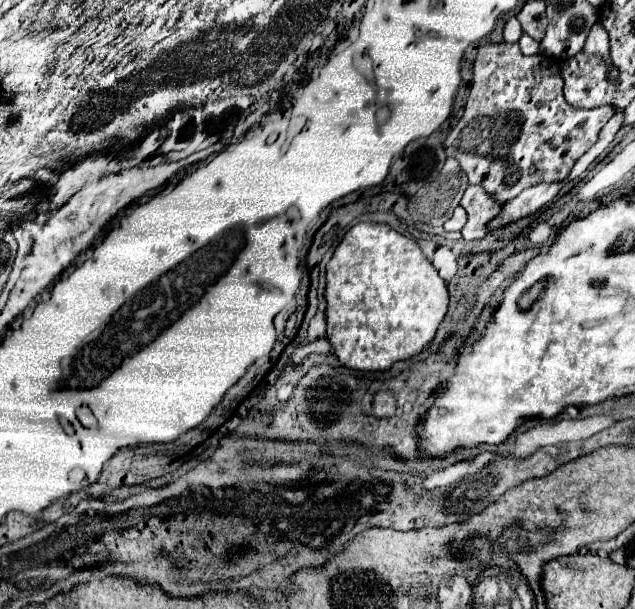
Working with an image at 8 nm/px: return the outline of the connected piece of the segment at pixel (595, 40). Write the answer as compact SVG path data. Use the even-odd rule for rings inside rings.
M597 20L597 22L595 22L595 26L591 28L589 36L587 36L587 42L585 42L583 52L587 52L589 56L591 56L591 54L601 56L601 58L603 58L603 62L607 64L607 68L609 68L609 76L611 76L611 80L613 80L613 82L617 82L617 78L619 78L619 74L617 74L617 72L619 72L619 70L611 64L609 36L607 36L607 30L603 28L603 22L601 22L601 20Z

